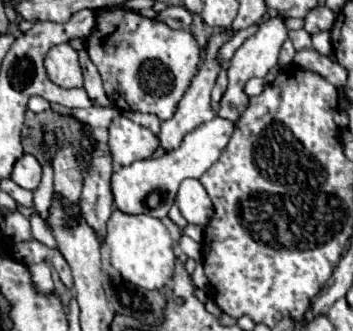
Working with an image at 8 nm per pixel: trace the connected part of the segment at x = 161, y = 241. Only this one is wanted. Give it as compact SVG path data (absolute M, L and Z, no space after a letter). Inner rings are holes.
M113 208L111 220L107 220L107 240L103 240L111 252L111 264L121 272L121 276L141 288L157 290L163 288L165 282L173 274L175 254L173 240L161 220L153 216L127 216Z

